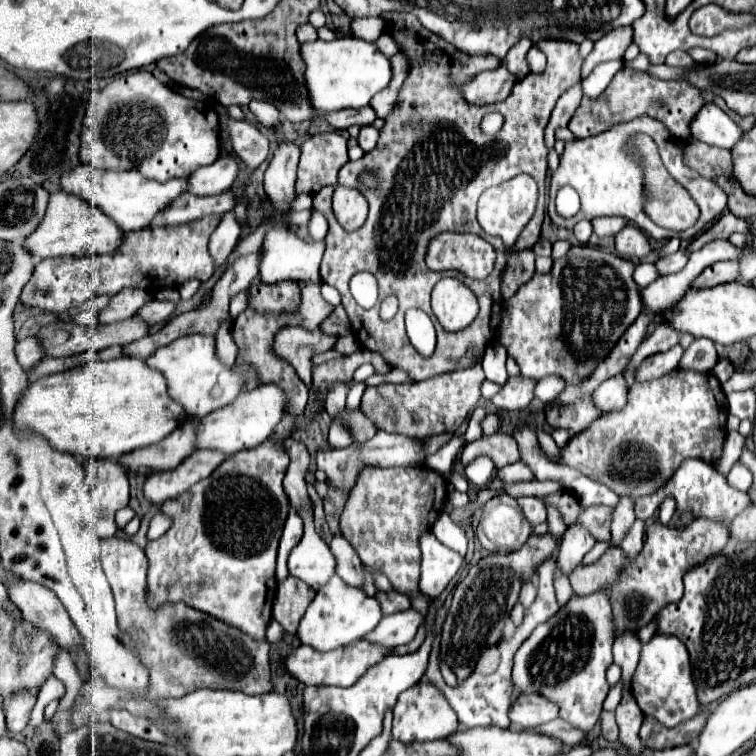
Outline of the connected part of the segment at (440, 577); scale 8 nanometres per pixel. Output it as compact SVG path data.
M431 532L421 536L421 554L421 592L437 598L461 568L463 558L443 546Z

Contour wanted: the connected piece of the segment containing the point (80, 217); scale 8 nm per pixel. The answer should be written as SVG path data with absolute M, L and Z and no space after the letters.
M55 192L49 198L49 206L43 222L39 222L37 230L25 238L25 250L33 252L33 258L53 258L53 256L83 256L83 254L111 254L121 246L123 230L107 218L103 212L91 208L85 200L67 194Z

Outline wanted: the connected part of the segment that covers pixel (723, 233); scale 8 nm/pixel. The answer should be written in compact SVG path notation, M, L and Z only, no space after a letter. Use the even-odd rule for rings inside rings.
M729 212L729 214L721 216L719 220L715 220L715 222L709 226L709 230L705 230L701 236L697 236L695 240L691 240L691 242L685 246L685 250L687 250L687 252L695 252L695 250L699 250L701 246L705 246L705 244L711 242L711 240L729 238L733 232L747 232L747 230L749 230L747 220L737 218L737 216L733 216L733 214Z

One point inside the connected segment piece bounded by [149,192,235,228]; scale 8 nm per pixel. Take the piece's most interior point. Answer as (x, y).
(187, 208)

